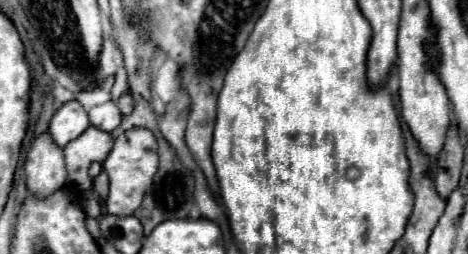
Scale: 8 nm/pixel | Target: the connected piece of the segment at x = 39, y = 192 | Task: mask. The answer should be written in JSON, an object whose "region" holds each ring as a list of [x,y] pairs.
{"region":[[[43,132],[37,138],[33,138],[31,146],[27,148],[25,176],[29,192],[39,198],[45,198],[61,186],[65,186],[65,154],[63,148],[59,148],[53,142],[49,132]]]}

